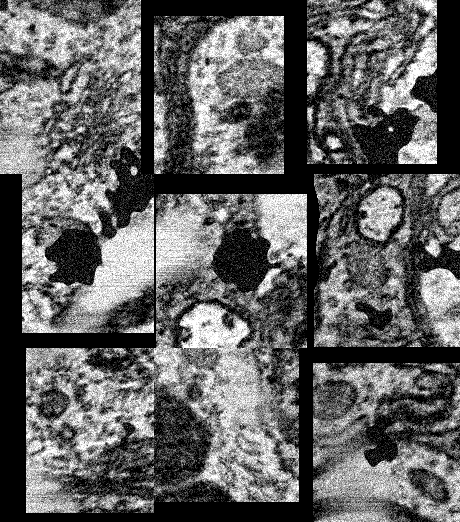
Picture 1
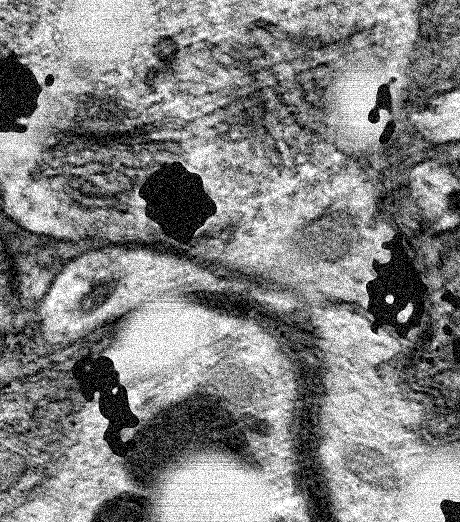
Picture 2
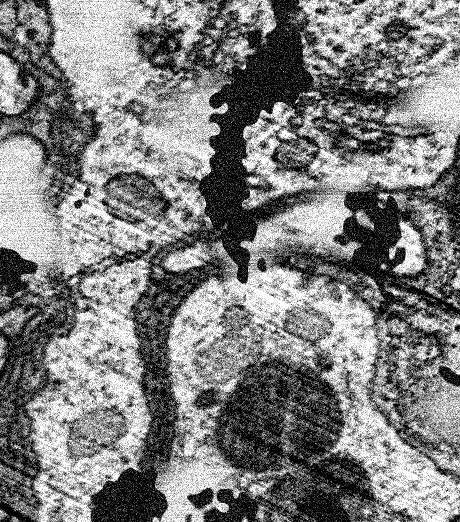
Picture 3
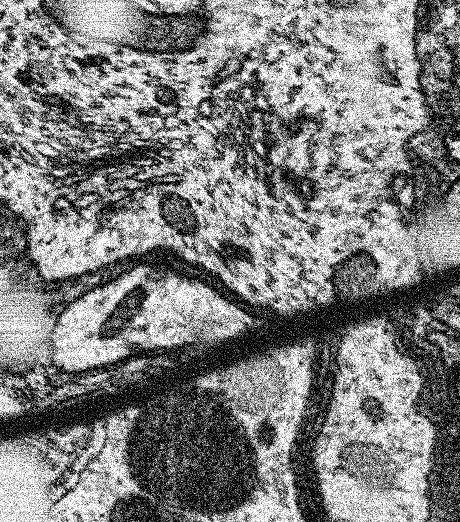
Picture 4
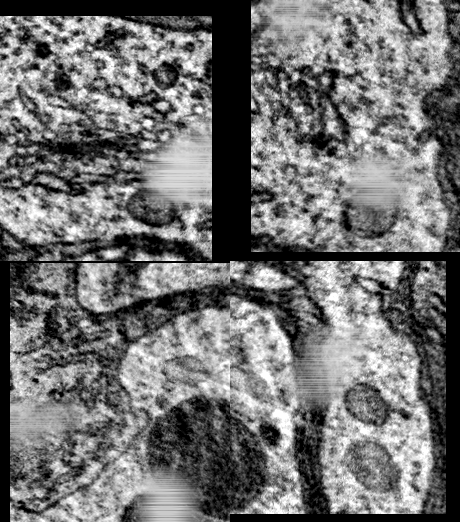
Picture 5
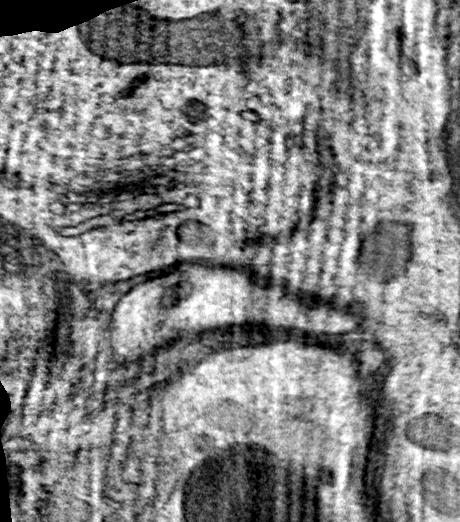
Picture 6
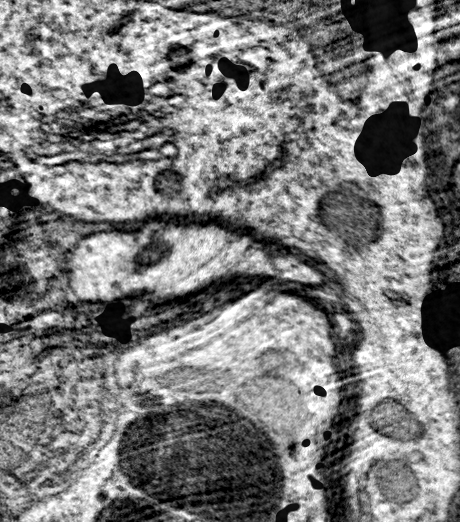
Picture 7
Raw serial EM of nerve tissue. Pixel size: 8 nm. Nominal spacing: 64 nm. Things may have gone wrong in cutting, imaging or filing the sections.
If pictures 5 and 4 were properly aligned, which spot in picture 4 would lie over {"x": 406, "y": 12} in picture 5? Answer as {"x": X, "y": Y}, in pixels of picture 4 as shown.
{"x": 386, "y": 60}

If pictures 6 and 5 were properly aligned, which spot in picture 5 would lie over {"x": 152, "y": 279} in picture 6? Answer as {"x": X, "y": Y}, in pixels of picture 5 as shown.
{"x": 97, "y": 248}

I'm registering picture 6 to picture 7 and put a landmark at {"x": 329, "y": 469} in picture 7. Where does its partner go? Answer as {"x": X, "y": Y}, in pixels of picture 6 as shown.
{"x": 371, "y": 487}

